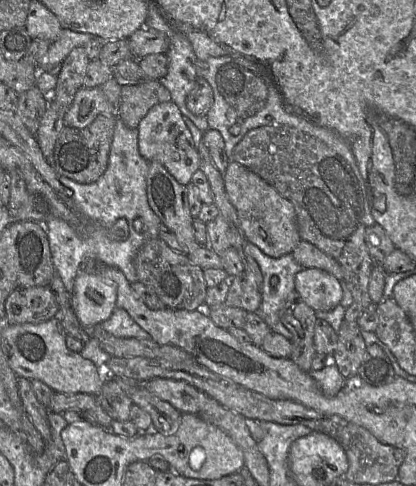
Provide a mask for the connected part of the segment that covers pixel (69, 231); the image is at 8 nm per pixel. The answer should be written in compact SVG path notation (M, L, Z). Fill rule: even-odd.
M118 119L108 164L95 181L82 184L58 176L61 184L72 192L71 197L65 197L66 204L89 225L87 229L82 226L78 229L60 218L51 216L43 222L55 274L62 279L69 294L73 291L76 275L88 264L90 255L95 255L101 265L121 271L130 283L138 281L133 264L135 254L147 241L158 238L159 228L165 227L148 203L146 177L149 163L150 161L143 158L139 152L137 128L129 128ZM121 218L125 218L128 224L132 224L136 218L141 218L144 223L143 231L138 232L131 227L125 240L111 238L110 228Z

